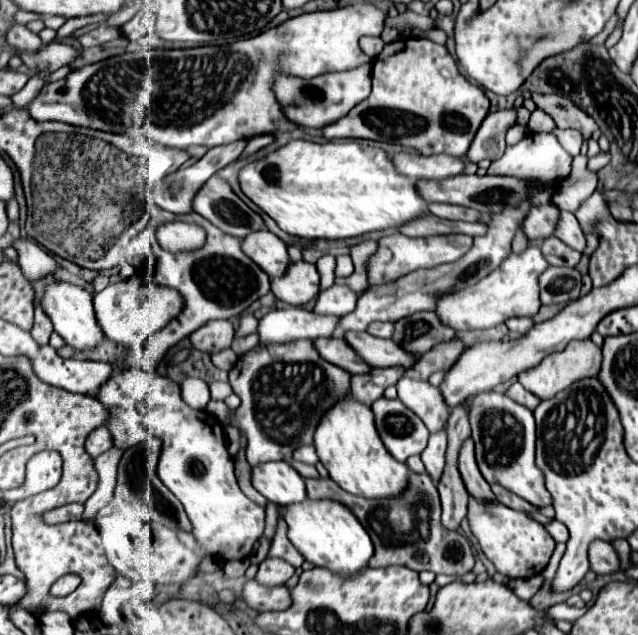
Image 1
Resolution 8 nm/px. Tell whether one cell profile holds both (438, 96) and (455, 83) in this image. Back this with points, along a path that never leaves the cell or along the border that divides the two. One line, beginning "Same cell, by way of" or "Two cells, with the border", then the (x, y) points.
Same cell, by way of (448, 87)

